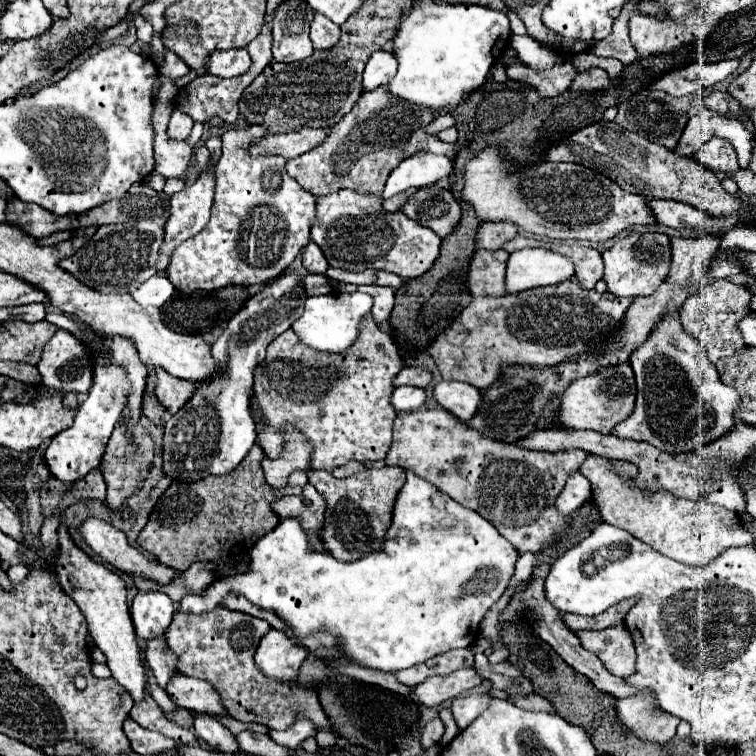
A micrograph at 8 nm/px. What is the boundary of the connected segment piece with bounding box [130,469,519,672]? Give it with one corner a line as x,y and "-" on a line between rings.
410,469
405,470
406,484
396,496
392,526
384,538
384,546
370,556
354,562
338,562
332,556
310,552
306,534
294,518
286,518
270,534
266,534
250,552
250,566
244,574
224,576
210,584
202,594
188,594
182,598
180,608
162,592
136,594
132,602
132,622
142,642
166,632
176,612
208,612
216,608
228,592
246,596
252,604
274,610
286,620
296,636
310,632
332,632
340,640
340,650
354,662
382,670
398,672
414,664
426,662
442,652
454,648
468,648
476,640
478,626
488,608
500,600
514,574
519,553
514,550
498,530
470,508
454,502
448,494
440,492
434,484
422,480

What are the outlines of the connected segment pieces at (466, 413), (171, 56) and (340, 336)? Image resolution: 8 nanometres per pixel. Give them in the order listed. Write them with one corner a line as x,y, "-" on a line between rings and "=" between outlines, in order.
440,380
434,388
434,398
444,410
462,422
470,420
480,406
478,388
456,380
=
164,48
164,58
158,66
158,70
164,74
164,76
170,76
172,80
178,78
178,76
184,76
188,72
188,66
174,54
174,52
168,52
168,48
=
332,292
326,296
312,296
306,300
304,316
296,320
292,328
300,336
300,340
310,348
316,348
322,352
340,352
352,346
350,342
354,342
358,336
360,318
368,314
370,308
372,308
372,298
362,292
354,292
354,294

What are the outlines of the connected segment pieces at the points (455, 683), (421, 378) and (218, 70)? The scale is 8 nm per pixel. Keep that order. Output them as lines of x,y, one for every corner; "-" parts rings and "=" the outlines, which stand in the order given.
464,668
448,676
430,676
428,680
414,688
414,696
424,706
440,706
480,684
482,676
474,668
=
404,368
394,380
396,386
410,384
410,386
420,386
420,388
426,388
430,382
432,382
432,372
422,370
422,368
=
246,48
214,50
206,58
204,70
206,70
206,74
212,74
212,76
234,78
234,76
242,76
250,68
250,64
252,64
252,60
250,60

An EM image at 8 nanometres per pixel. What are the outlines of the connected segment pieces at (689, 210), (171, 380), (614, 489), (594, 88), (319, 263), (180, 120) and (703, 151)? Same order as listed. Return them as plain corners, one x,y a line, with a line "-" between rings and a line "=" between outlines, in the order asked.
648,200
654,216
660,224
670,228
696,228
708,220
708,214
702,210
674,200
=
158,368
156,370
158,376
158,386
156,386
156,396
160,400
160,404
170,412
178,412
182,408
182,404
186,404
186,400
190,400
194,388
198,388
194,382
176,378
172,374
168,374
166,370
=
590,454
582,462
580,472
592,482
594,500
598,502
604,522
628,530
632,536
640,538
656,552
682,564
702,566
722,554
728,546
742,546
752,542
752,536
748,530
744,530
738,514
702,500
694,502
676,498
666,490
652,490
650,494
646,494
646,490
636,488
634,480
618,476
612,470
610,460
604,456
=
592,68
584,74
576,74
576,80
572,84
572,88
578,92
600,92
600,90
608,90
608,86
610,86
610,78
602,68
=
310,242
304,250
304,268
312,274
324,274
330,266
328,266
328,260
324,258
322,250
318,248
318,244
=
178,108
172,112
172,118
170,118
170,124
168,124
168,134
170,134
170,140
186,140
190,130
192,130
192,118
184,112
180,112
=
712,138
708,140
700,150
698,150
698,160
708,166
712,172
726,172
726,174
734,174
740,170
740,164
736,160
734,148
720,140
720,138

